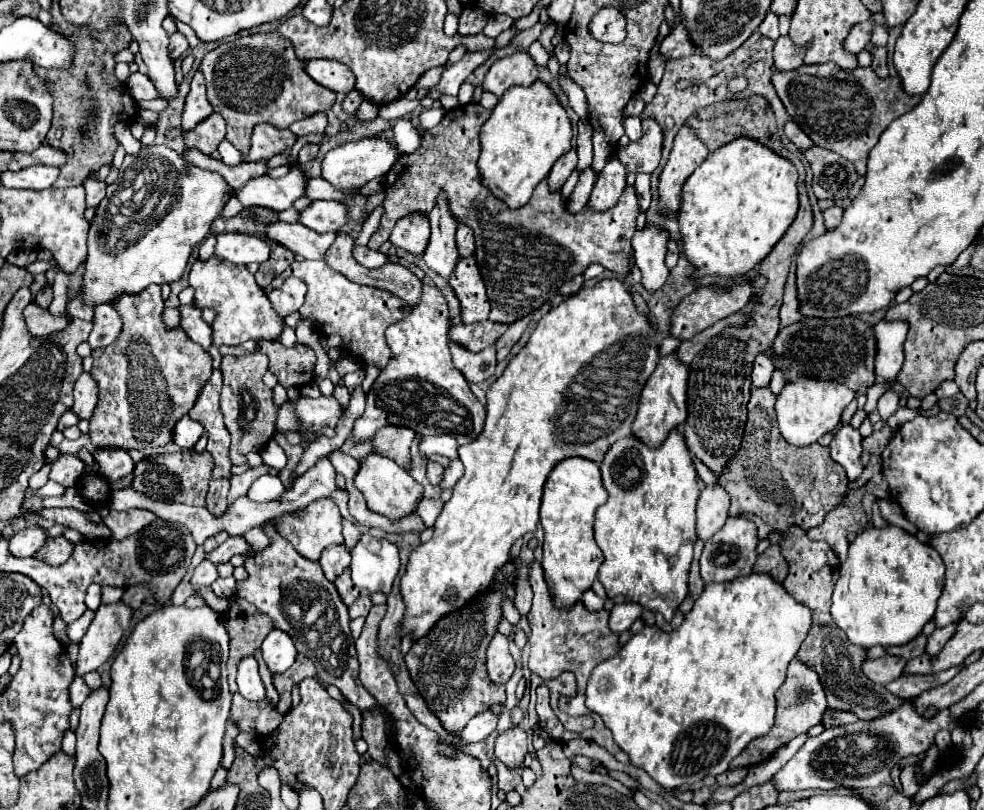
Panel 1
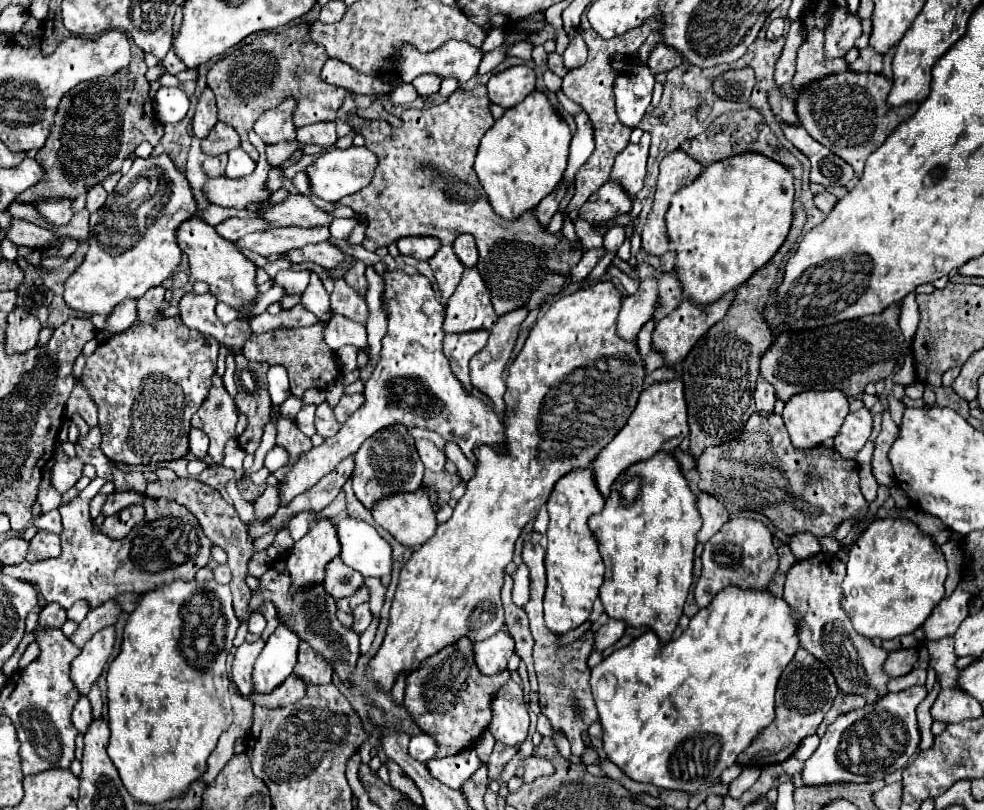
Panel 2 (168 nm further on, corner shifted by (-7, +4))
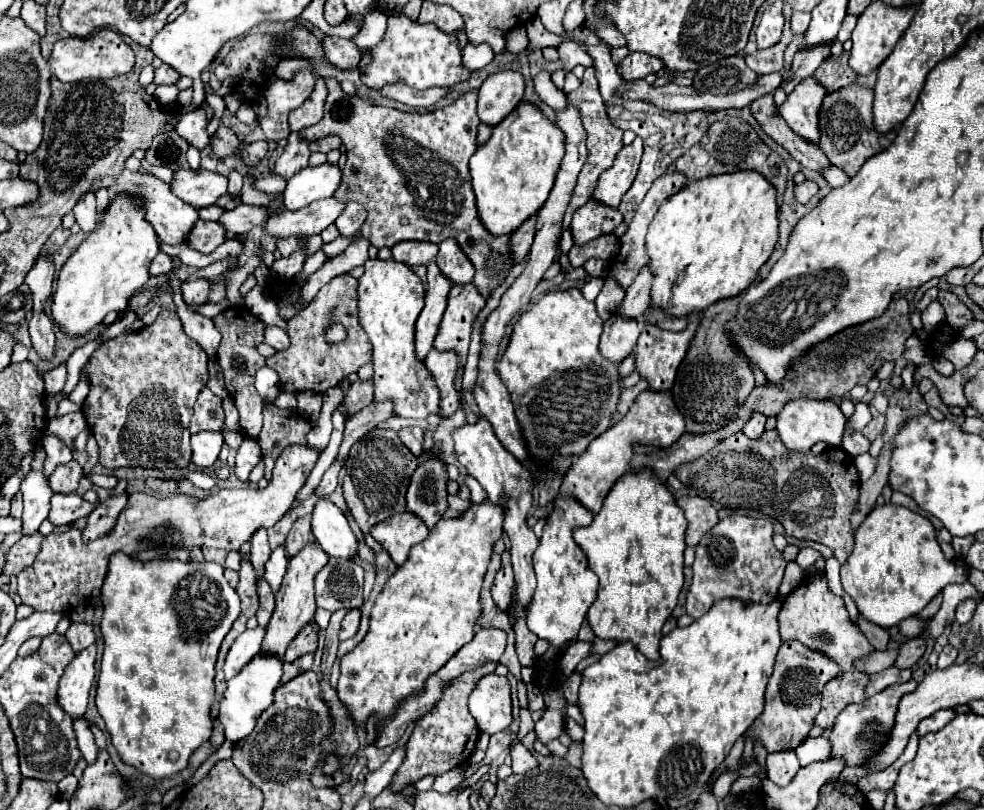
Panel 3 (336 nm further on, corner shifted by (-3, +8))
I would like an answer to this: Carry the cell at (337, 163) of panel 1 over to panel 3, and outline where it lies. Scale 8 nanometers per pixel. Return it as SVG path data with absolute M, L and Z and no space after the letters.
M322 163L316 167L304 167L300 169L292 179L288 179L288 185L284 189L284 203L286 209L302 209L310 205L312 201L332 197L332 193L342 183L342 169L338 163Z

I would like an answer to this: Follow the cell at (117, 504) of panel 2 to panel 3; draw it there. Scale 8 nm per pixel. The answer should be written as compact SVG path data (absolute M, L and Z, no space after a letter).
M54 493L48 519L54 525L66 525L80 517L88 517L88 513L92 513L92 507L96 507L96 503L88 503L80 495L74 495L74 493L72 495L56 495Z

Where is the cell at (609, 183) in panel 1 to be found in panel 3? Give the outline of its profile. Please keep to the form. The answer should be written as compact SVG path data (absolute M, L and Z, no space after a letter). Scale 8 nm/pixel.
M588 201L576 209L572 217L572 235L574 243L584 245L590 239L596 239L602 233L612 233L622 223L622 213L618 209L608 209L608 205L600 205L598 201Z

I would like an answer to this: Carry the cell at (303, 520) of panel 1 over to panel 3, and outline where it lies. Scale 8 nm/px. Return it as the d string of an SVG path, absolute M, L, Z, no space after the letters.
M316 543L306 545L298 555L294 555L288 561L288 571L284 575L280 591L276 593L276 609L274 609L274 615L272 615L270 625L266 629L264 643L262 643L264 653L274 653L278 657L284 657L284 651L290 645L290 641L296 637L296 633L300 633L300 629L312 621L314 611L316 611L314 577L326 563L328 563L328 555Z

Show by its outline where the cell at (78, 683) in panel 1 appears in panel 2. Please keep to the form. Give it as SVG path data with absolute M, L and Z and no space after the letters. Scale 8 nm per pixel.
M82 697L72 711L72 723L78 729L78 733L82 733L82 735L88 731L90 723L92 723L92 713L90 711L92 711L92 707L90 707L90 701L86 697Z

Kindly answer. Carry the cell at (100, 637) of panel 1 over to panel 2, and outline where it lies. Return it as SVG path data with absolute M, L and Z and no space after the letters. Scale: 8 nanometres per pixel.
M114 627L98 631L82 649L82 653L70 665L70 679L80 695L88 695L96 679L100 677L114 645Z

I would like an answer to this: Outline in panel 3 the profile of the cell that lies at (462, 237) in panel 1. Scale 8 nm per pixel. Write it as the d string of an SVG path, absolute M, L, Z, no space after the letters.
M452 239L440 243L436 263L452 283L470 283L474 277L474 265L468 261L468 257L464 257L464 251Z

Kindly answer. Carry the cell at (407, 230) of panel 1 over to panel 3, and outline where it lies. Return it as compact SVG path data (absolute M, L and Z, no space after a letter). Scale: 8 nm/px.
M400 241L392 247L392 257L406 265L426 265L438 253L438 245L426 241Z

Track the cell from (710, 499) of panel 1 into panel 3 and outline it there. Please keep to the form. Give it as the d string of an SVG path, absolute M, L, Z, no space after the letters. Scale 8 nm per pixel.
M682 497L678 499L678 505L684 509L688 519L688 531L686 531L686 545L696 545L716 523L718 523L718 511L710 505L710 501L702 497Z

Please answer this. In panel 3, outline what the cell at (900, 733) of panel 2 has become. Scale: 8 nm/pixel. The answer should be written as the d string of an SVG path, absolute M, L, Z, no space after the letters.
M910 679L908 683L900 685L890 685L888 689L868 697L864 703L852 703L848 705L834 721L832 733L830 733L830 745L832 745L832 755L834 759L842 759L846 767L866 767L868 761L872 759L874 753L878 753L884 743L888 741L892 733L892 725L896 723L896 705L902 699L902 695L914 691L918 687L916 679Z

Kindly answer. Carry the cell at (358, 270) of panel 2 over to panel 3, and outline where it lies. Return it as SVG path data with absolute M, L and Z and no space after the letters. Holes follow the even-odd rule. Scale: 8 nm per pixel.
M350 273L334 277L328 285L324 285L324 289L320 289L320 293L304 311L300 311L288 321L290 347L284 351L276 351L272 357L266 359L266 365L278 373L280 387L284 391L324 393L326 389L338 385L344 377L356 373L362 365L372 361L372 345L364 329L360 329L360 321L358 321L356 281L358 279L352 277ZM332 321L340 321L346 327L348 331L346 341L328 343L324 339L324 327Z

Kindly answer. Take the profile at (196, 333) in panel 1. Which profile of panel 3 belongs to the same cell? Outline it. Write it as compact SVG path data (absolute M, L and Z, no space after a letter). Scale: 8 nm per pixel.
M206 279L194 281L194 283L182 283L182 295L184 295L184 303L188 309L198 309L200 305L208 303L208 291L210 291L210 283Z

